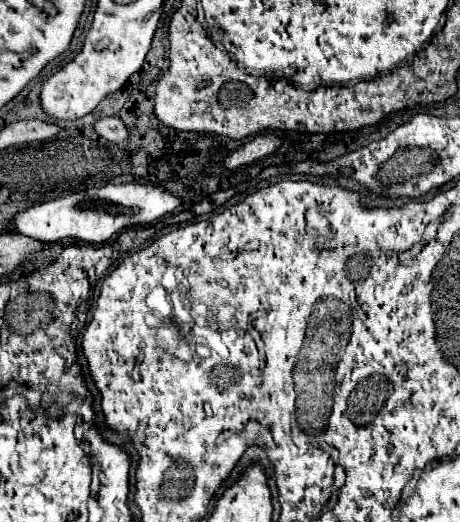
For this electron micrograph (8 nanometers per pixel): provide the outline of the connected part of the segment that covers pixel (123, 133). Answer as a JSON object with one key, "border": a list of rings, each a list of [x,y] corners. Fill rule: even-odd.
{"border":[[[105,117],[105,119],[97,121],[95,131],[113,143],[121,143],[127,137],[127,127],[123,125],[123,121],[119,117]]]}

